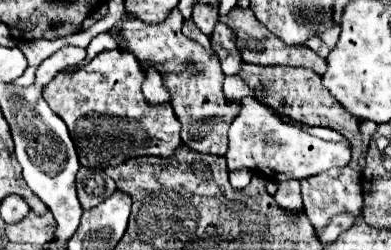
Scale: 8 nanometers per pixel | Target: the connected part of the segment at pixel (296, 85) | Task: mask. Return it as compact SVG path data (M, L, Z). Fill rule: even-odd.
M241 62L239 76L255 92L255 96L261 102L265 102L267 106L271 106L273 110L277 110L301 124L333 128L333 130L341 132L343 136L347 136L349 142L353 144L353 150L351 150L353 156L351 156L349 164L357 172L361 172L365 168L367 146L361 142L361 136L359 136L359 120L353 118L353 114L349 114L345 108L339 106L339 102L321 84L321 76L317 72L307 70L307 68L297 68L297 66L255 66L255 64Z

